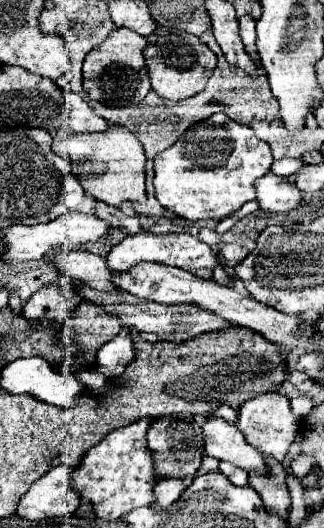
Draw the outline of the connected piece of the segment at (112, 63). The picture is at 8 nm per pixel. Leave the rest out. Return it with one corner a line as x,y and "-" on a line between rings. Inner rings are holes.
115,29
101,47
93,49
83,63
83,87
85,91
107,107
135,107
141,105
145,95
151,91
149,71
145,65
143,49
147,39
131,29

